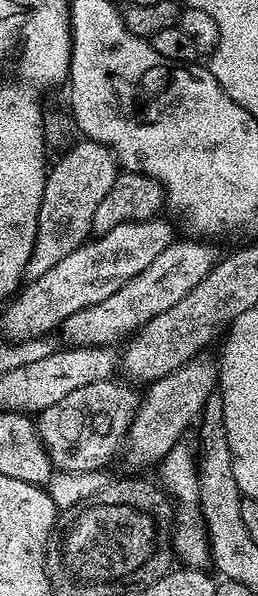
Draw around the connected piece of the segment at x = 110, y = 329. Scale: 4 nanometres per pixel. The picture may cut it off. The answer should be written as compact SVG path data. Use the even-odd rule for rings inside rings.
M174 239L167 251L163 251L163 255L156 257L151 267L147 267L147 271L123 283L123 287L119 287L115 295L103 299L103 303L95 303L95 307L83 307L83 311L75 311L75 315L67 318L63 326L63 334L69 340L66 342L70 346L112 346L115 343L113 341L119 340L124 333L136 334L148 321L155 319L155 315L163 315L163 311L175 307L175 303L183 299L183 295L195 291L195 287L199 287L199 283L207 279L207 275L217 264L219 253L209 246L212 244L204 240L185 240L189 241Z

